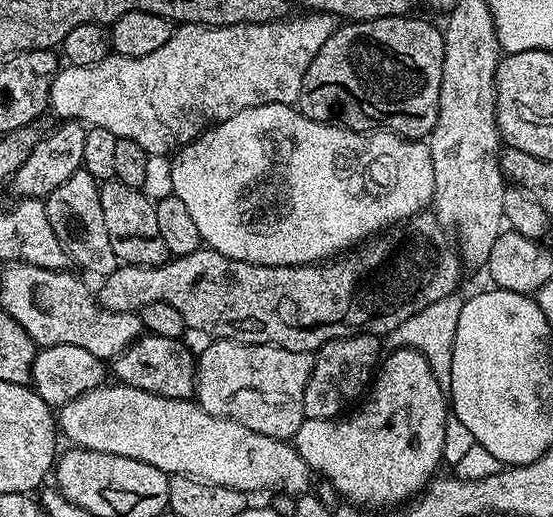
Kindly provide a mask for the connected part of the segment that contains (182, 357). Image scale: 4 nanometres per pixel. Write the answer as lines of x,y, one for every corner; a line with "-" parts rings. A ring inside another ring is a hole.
144,334
114,359
112,376
117,383
127,384
136,390
144,390
173,400
189,400
196,392
198,365
195,353
190,353
186,342

